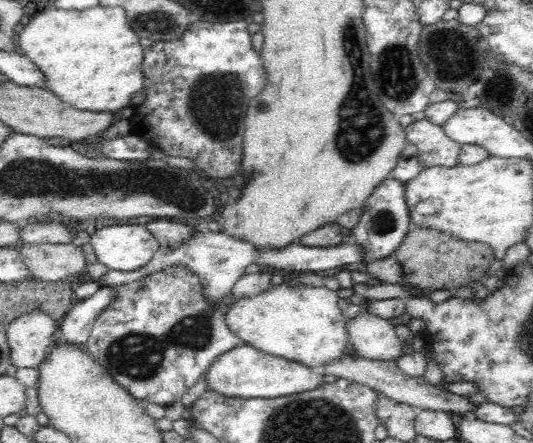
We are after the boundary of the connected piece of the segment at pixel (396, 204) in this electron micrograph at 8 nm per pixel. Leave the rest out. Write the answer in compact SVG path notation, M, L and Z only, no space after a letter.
M389 176L386 180L380 181L367 201L366 207L359 218L358 224L351 229L356 243L360 247L364 247L362 261L366 264L373 260L380 260L393 254L400 246L402 240L412 224L409 206L406 204L406 189L404 183L396 180L393 176Z

